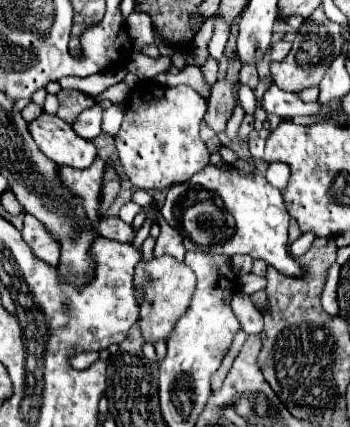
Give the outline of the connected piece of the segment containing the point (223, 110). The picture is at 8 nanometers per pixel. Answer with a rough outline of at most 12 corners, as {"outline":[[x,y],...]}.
{"outline":[[230,61],[226,77],[212,87],[204,121],[224,131],[234,107],[240,67]]}

